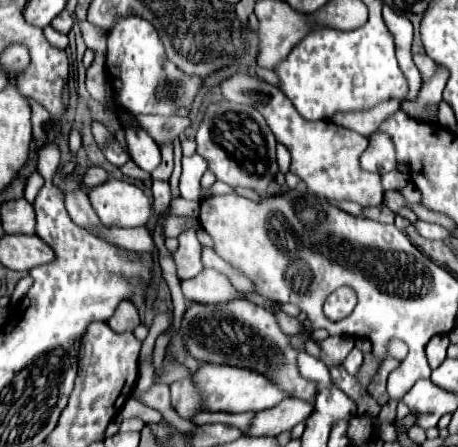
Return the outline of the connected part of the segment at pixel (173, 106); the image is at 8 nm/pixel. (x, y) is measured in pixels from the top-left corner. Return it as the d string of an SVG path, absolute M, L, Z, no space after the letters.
M124 17L108 31L106 67L112 77L122 79L120 105L132 113L146 115L188 115L204 77L182 73L164 53L158 31L142 17Z

